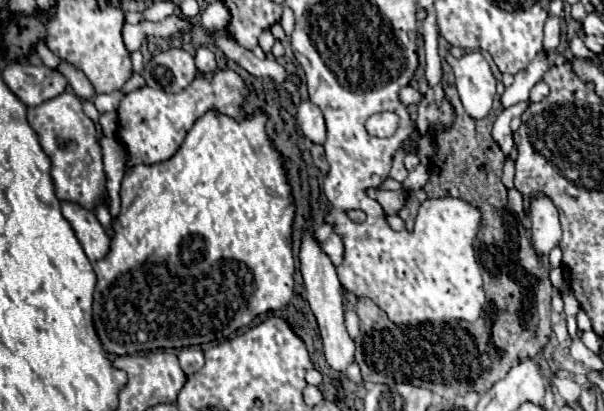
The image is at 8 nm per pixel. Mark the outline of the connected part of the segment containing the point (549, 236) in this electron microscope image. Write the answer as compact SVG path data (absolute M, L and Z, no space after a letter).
M538 194L530 204L530 220L532 220L532 248L538 256L550 254L552 248L558 246L562 238L558 212L554 204Z

